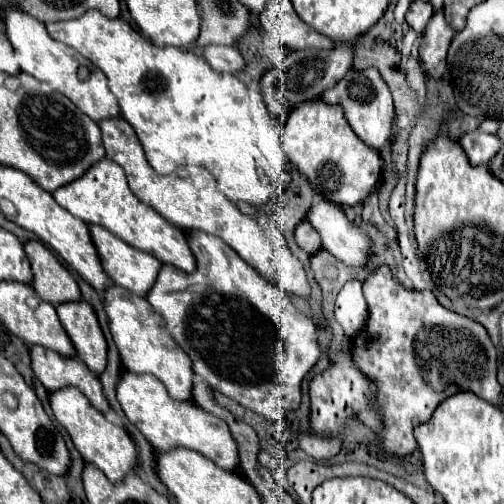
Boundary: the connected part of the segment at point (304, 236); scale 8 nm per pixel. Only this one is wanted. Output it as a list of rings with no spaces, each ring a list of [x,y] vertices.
[[[302,221],[298,227],[296,227],[296,243],[310,255],[314,255],[320,247],[322,247],[322,239],[320,235],[316,233],[316,229],[308,223],[308,221]]]

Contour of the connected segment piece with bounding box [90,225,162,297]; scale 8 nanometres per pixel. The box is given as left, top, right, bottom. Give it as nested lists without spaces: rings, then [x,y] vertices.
[[[90,225],[90,233],[92,233],[92,239],[96,243],[98,255],[104,263],[104,271],[110,275],[110,279],[124,289],[128,289],[140,297],[146,297],[156,281],[156,275],[158,275],[162,263],[154,255],[148,255],[148,253],[124,243],[122,239],[118,239],[116,235],[112,235],[108,229],[104,229],[100,225]]]

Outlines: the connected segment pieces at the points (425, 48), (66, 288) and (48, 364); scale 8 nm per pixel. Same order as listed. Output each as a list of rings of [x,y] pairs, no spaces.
[[[444,9],[432,15],[428,21],[428,27],[424,29],[422,43],[420,43],[420,59],[424,73],[440,79],[446,73],[446,53],[450,47],[450,41],[454,37],[454,29],[444,19]]]
[[[28,241],[24,243],[24,249],[32,263],[32,287],[44,301],[60,305],[80,299],[80,289],[74,277],[42,241]]]
[[[40,345],[30,347],[30,357],[34,375],[48,391],[58,391],[72,385],[80,389],[98,411],[106,413],[110,409],[108,401],[104,399],[98,375],[88,371],[88,367],[78,357],[62,357]]]

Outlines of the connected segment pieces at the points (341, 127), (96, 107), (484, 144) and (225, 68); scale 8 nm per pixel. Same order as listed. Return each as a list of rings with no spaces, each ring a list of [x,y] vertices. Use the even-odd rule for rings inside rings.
[[[322,99],[298,105],[291,110],[285,123],[282,145],[288,159],[302,175],[306,175],[310,185],[336,205],[358,205],[376,189],[382,171],[380,153],[372,151],[372,147],[352,135],[352,127],[348,127],[340,105],[324,103]]]
[[[6,9],[4,29],[14,47],[16,57],[20,59],[20,67],[24,73],[28,73],[36,79],[42,79],[54,91],[60,91],[62,95],[72,99],[72,103],[76,103],[76,107],[82,113],[86,113],[92,121],[120,117],[118,101],[114,99],[112,91],[108,89],[104,73],[100,73],[94,65],[90,65],[82,55],[76,55],[76,51],[72,51],[72,47],[68,47],[64,43],[56,43],[38,19],[32,19],[32,15],[24,15],[24,11],[20,11],[20,9]],[[82,65],[86,65],[90,69],[90,75],[86,79],[78,77],[78,69]]]
[[[470,131],[460,137],[460,145],[464,147],[470,163],[480,165],[480,163],[488,163],[498,153],[500,139],[496,139],[496,135]]]
[[[208,45],[204,47],[204,59],[214,71],[220,73],[238,73],[244,67],[244,59],[238,47],[232,45]]]

